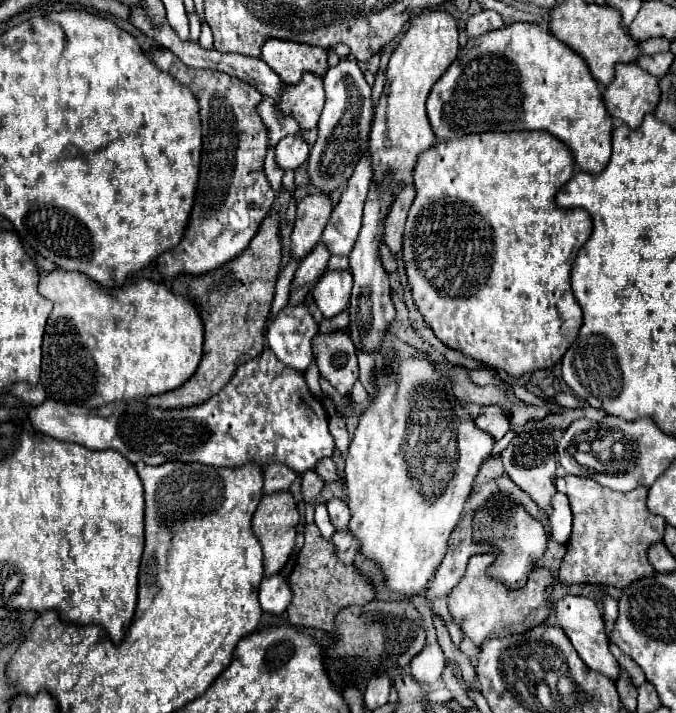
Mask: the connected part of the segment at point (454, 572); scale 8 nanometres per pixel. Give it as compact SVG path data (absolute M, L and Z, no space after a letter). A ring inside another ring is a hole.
M468 512L464 520L454 528L450 540L448 540L448 552L438 566L438 572L434 580L430 582L430 598L440 598L452 592L452 588L460 582L460 578L466 572L466 564L470 556L480 552L492 552L494 548L490 544L478 544L472 538L472 516L474 512Z

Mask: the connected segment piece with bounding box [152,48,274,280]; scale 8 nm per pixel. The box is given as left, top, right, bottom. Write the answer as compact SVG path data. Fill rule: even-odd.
M154 48L152 60L160 70L188 86L198 98L204 140L200 182L190 226L186 228L186 236L176 252L160 256L156 266L166 280L176 274L198 276L200 272L206 274L238 256L250 244L264 216L272 208L274 190L264 174L264 158L270 146L268 128L256 112L256 106L262 102L262 94L230 74L184 66L174 52L164 48Z

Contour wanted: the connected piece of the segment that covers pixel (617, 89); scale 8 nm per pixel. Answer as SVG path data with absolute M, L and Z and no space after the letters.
M618 64L614 82L604 92L608 114L630 128L638 128L642 118L656 110L660 102L658 78L638 64Z

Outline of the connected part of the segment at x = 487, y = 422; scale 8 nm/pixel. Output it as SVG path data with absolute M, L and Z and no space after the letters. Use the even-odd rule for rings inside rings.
M484 406L476 416L476 424L486 430L494 440L500 440L510 430L510 422L498 406Z

